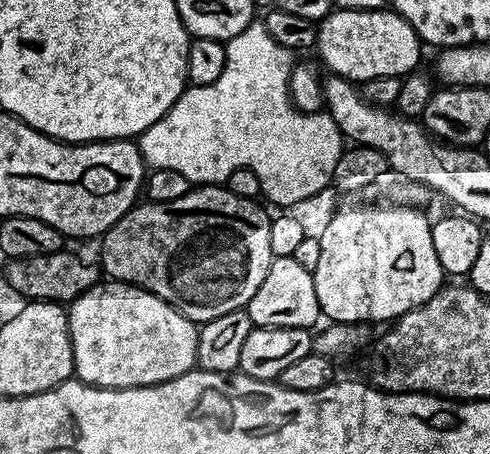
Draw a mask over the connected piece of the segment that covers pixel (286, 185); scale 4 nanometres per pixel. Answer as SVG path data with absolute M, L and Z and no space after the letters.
M253 23L225 46L226 67L222 75L209 85L192 85L185 88L181 97L144 133L139 134L140 153L149 170L165 169L186 175L197 186L227 182L235 169L249 169L258 175L261 194L280 207L296 207L299 201L308 201L315 193L332 184L334 166L346 148L345 138L327 112L304 113L292 105L288 93L288 77L294 66L293 50L282 47L270 39L263 23Z

